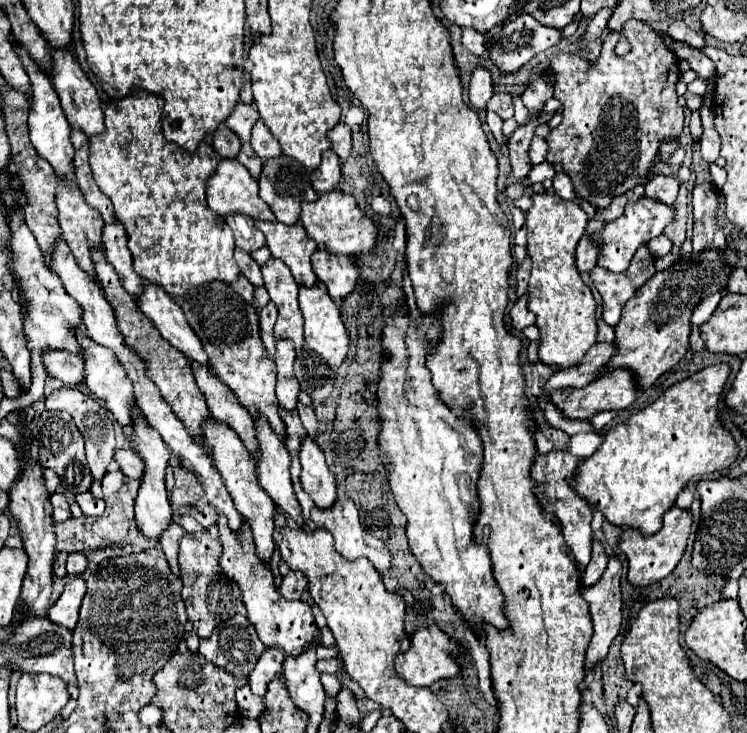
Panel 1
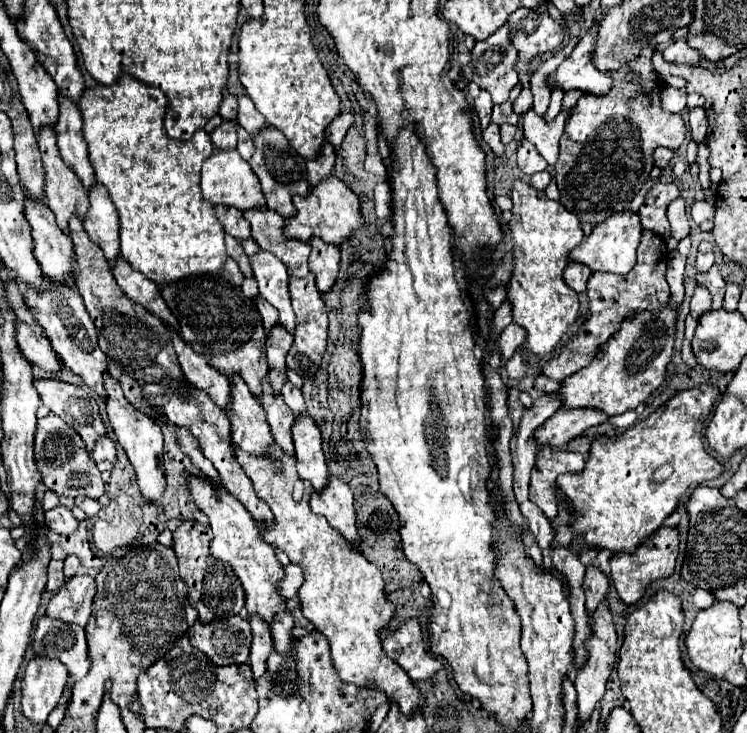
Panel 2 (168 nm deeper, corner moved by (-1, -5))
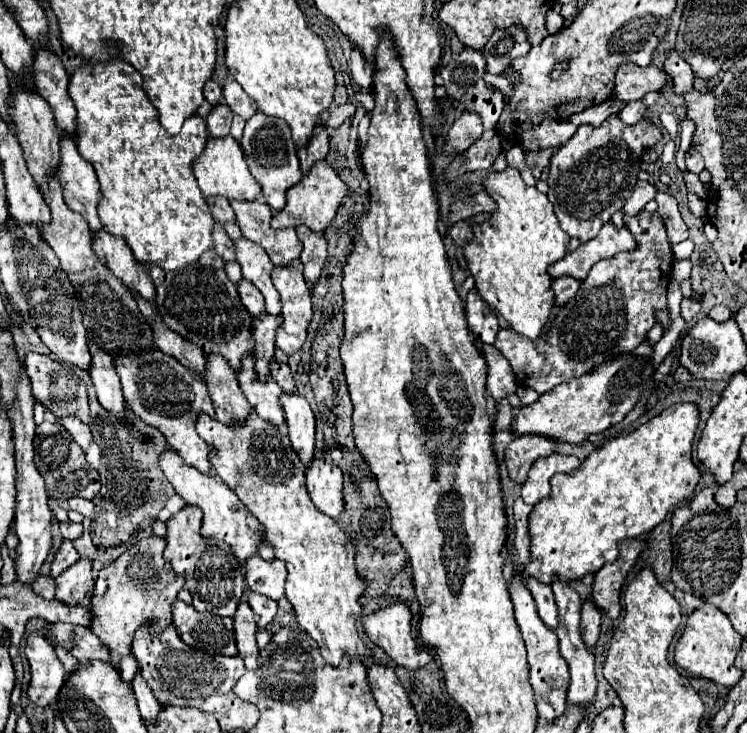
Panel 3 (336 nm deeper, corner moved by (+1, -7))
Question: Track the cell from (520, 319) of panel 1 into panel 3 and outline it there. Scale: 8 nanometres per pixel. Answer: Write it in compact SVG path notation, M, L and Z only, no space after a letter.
M642 211L636 217L626 217L626 225L630 233L636 233L636 249L596 263L574 299L556 311L550 323L550 357L546 357L546 345L542 341L532 343L512 329L498 331L494 347L510 361L518 385L546 393L562 381L580 377L606 359L614 359L618 353L634 351L654 327L656 311L666 307L666 287L674 253L660 215Z

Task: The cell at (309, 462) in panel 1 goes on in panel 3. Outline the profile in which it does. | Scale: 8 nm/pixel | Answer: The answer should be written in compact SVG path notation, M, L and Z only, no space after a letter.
M282 395L282 407L286 413L288 437L292 441L294 451L298 453L300 461L308 467L314 459L314 413L308 401L300 395Z

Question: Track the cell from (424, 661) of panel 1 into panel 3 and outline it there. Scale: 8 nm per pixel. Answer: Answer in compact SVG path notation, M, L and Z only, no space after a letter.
M396 603L364 617L362 625L366 629L366 635L380 649L384 649L396 665L408 671L418 671L432 661L432 655L414 641L410 621L410 609L402 603Z

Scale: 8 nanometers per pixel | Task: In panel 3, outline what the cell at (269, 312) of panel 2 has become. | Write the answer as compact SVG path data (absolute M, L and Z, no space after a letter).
M242 279L242 281L238 283L238 291L240 291L240 299L242 299L244 307L246 307L254 317L260 317L262 313L266 313L264 297L262 297L262 293L260 293L252 283L248 283L246 279Z

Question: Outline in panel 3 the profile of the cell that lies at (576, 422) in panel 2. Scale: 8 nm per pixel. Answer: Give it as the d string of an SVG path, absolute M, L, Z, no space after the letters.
M544 435L516 437L506 449L506 467L510 477L518 483L524 483L532 463L542 455L552 455L556 445L558 445L556 439Z

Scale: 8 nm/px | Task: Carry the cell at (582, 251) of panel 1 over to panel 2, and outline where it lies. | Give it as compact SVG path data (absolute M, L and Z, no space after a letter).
M568 263L566 265L566 271L564 271L566 285L570 285L570 289L574 289L576 293L586 291L588 277L590 277L590 269L586 269L586 265L580 265L580 263Z

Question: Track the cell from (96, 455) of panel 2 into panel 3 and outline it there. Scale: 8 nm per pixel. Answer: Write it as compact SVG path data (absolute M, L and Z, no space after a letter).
M58 419L58 421L66 427L66 431L74 437L74 441L76 441L84 451L92 445L94 437L92 437L92 431L90 431L88 425L84 425L84 423L76 421L76 419Z

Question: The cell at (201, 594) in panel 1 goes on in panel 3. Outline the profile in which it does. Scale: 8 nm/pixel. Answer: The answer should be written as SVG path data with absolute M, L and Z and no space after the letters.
M186 505L166 523L166 527L168 547L164 551L164 557L170 561L176 575L184 577L184 587L194 597L194 609L232 617L236 613L236 607L240 605L240 597L244 591L244 567L236 563L236 557L232 555L232 551L228 551L228 547L224 547L222 543L208 543L208 539L200 535L202 513L198 511L198 507Z

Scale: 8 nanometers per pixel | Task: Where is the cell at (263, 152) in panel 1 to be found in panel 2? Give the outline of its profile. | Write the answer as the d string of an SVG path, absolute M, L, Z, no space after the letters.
M248 95L238 97L238 119L236 121L250 135L258 135L258 131L266 127L266 119L256 111L256 107Z

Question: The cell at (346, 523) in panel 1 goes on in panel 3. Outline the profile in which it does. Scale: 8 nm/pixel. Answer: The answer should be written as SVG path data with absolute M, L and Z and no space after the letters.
M320 459L312 461L306 471L306 487L316 509L332 519L338 519L344 511L342 471L336 465L328 465Z

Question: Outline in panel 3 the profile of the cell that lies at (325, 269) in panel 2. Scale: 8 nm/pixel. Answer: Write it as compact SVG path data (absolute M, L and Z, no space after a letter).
M298 227L298 237L304 245L304 251L300 255L304 263L304 277L308 285L314 285L324 269L328 251L326 251L326 239L322 235L316 235L314 231L308 231L308 227Z

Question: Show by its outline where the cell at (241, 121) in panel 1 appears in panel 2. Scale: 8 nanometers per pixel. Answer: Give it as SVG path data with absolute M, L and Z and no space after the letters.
M224 93L222 95L222 105L220 105L220 115L222 115L222 119L230 119L230 121L236 121L236 107L238 107L238 103L236 103L236 97L232 97L230 93Z

